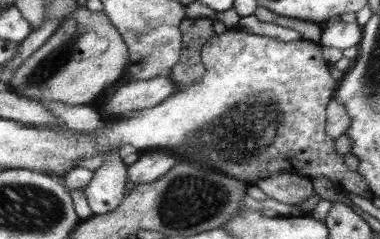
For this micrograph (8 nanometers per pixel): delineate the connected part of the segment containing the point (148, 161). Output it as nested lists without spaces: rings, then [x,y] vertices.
[[[151,151],[127,165],[127,178],[135,184],[152,183],[160,179],[176,163],[174,157],[166,155],[167,151]]]

